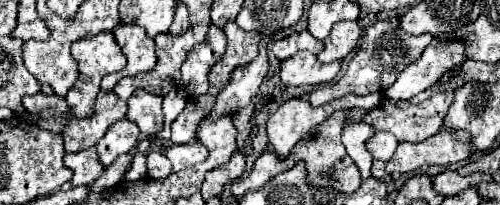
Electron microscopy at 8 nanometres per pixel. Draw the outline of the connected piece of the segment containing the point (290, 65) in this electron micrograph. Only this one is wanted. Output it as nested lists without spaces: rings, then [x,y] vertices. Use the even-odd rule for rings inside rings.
[[[296,52],[280,66],[280,80],[286,86],[320,86],[328,84],[340,72],[340,62],[322,64],[312,52]]]

